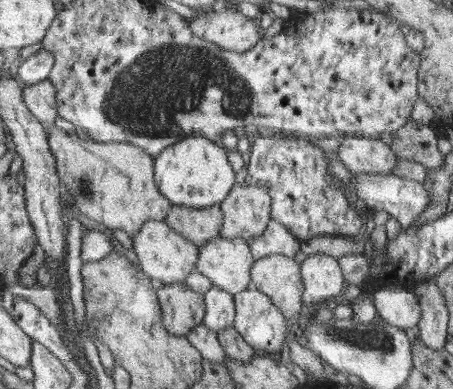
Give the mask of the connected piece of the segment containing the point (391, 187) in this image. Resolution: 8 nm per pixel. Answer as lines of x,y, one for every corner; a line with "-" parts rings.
353,174
348,188
355,199
364,200
372,210
386,211
389,216
398,221
401,229
410,227
432,202
430,191
426,189
424,182
416,182
414,179
402,178
396,174

